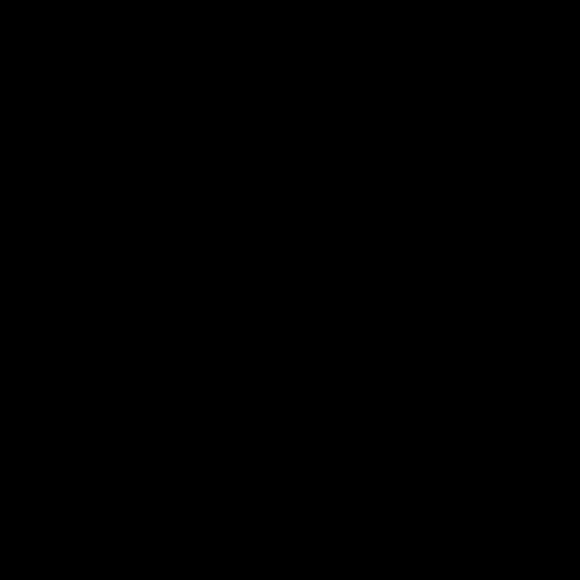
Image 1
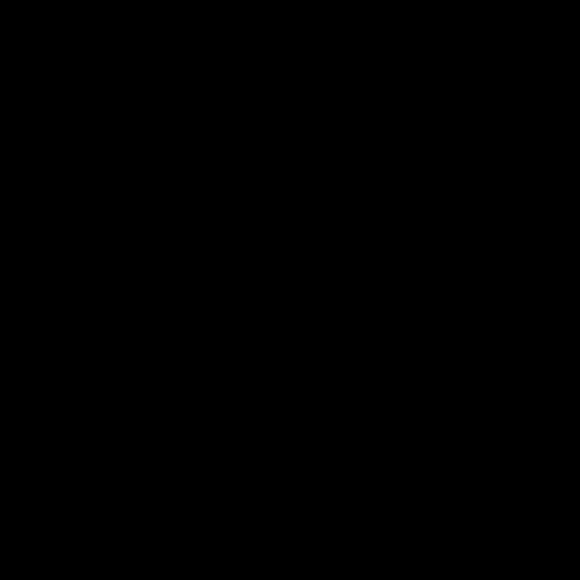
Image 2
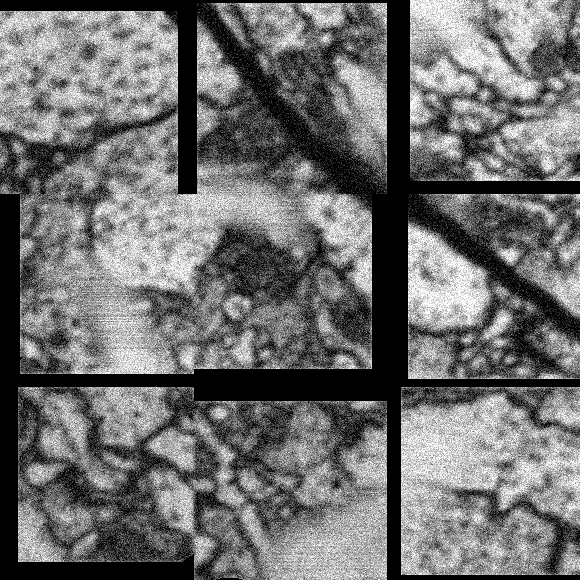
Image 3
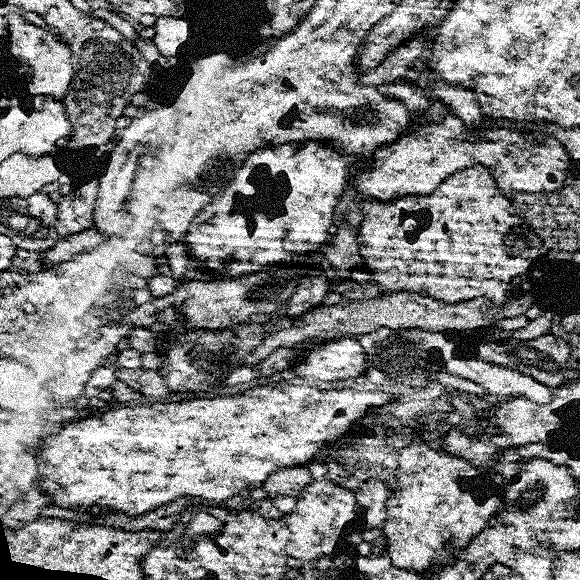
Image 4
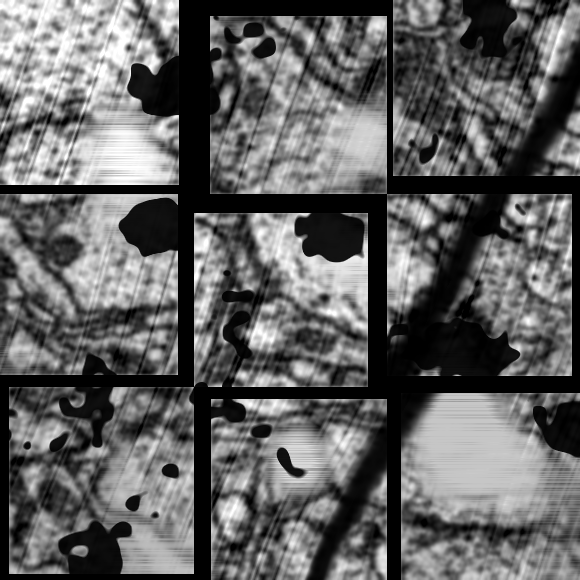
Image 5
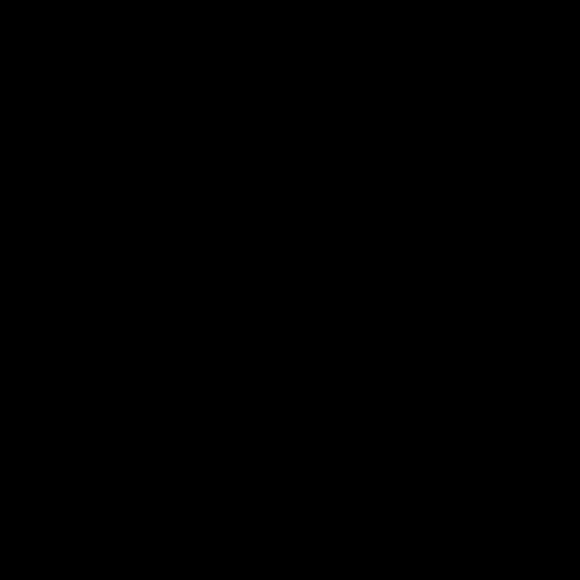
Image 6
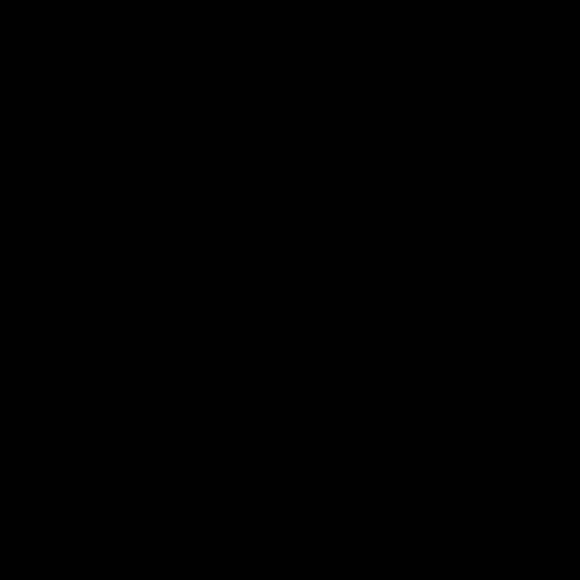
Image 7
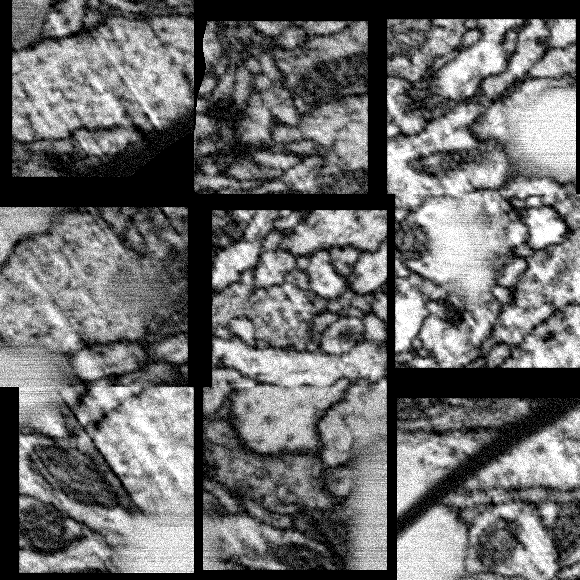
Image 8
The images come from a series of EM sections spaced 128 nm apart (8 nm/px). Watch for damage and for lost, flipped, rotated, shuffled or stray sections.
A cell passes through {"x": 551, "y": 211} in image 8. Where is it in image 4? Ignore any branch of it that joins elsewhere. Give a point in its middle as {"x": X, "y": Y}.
{"x": 174, "y": 36}

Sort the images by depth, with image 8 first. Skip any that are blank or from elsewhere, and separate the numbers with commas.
8, 4, 5, 3

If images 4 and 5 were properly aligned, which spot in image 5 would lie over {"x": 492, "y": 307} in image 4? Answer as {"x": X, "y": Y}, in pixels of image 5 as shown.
{"x": 94, "y": 316}

